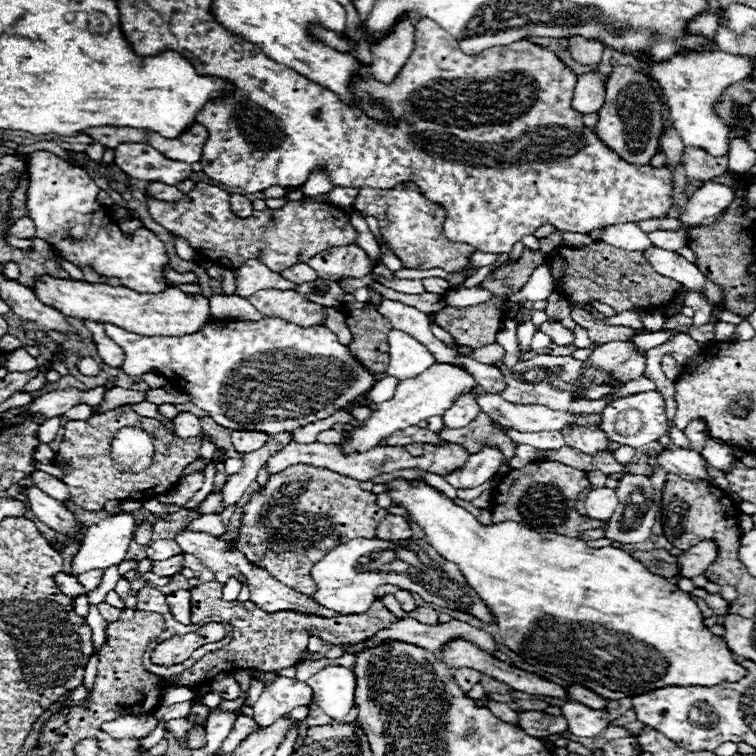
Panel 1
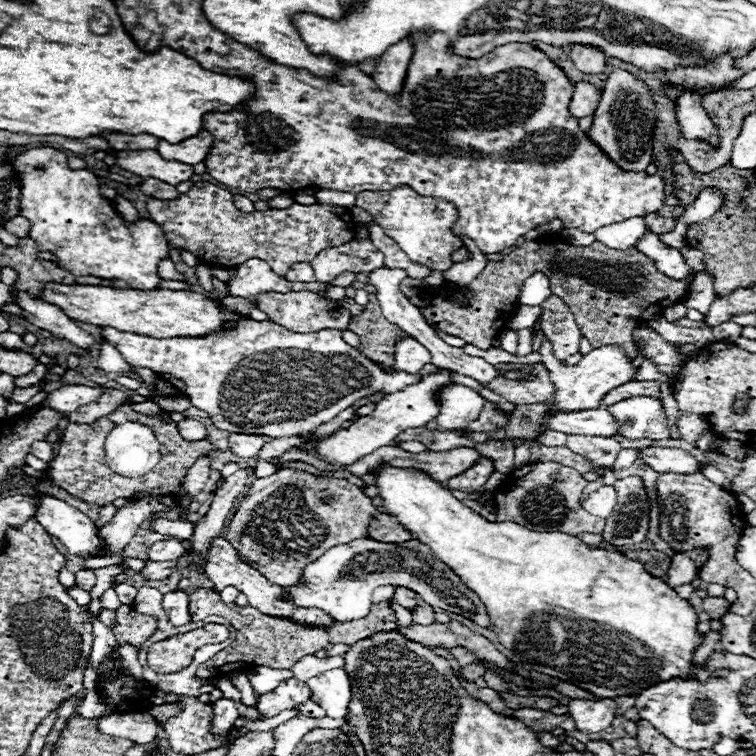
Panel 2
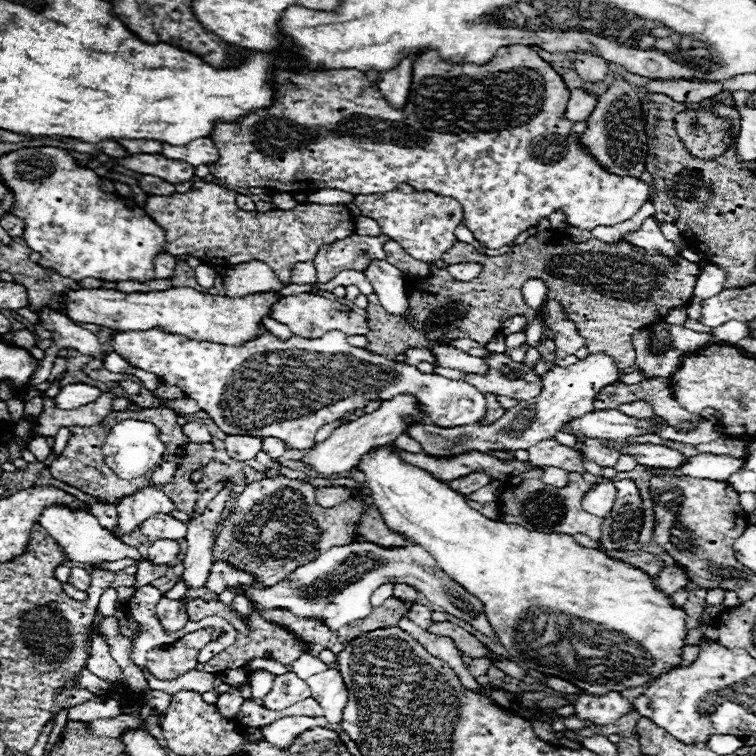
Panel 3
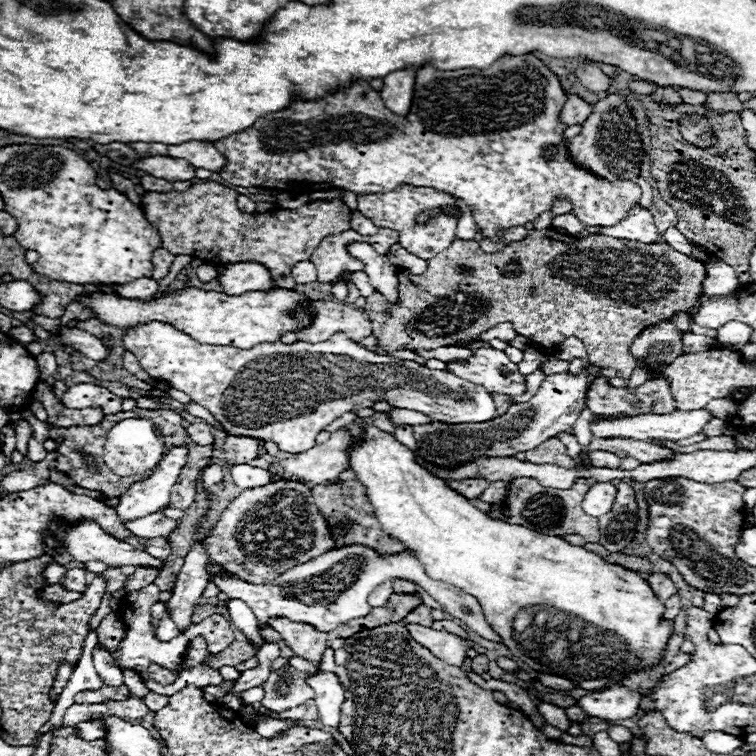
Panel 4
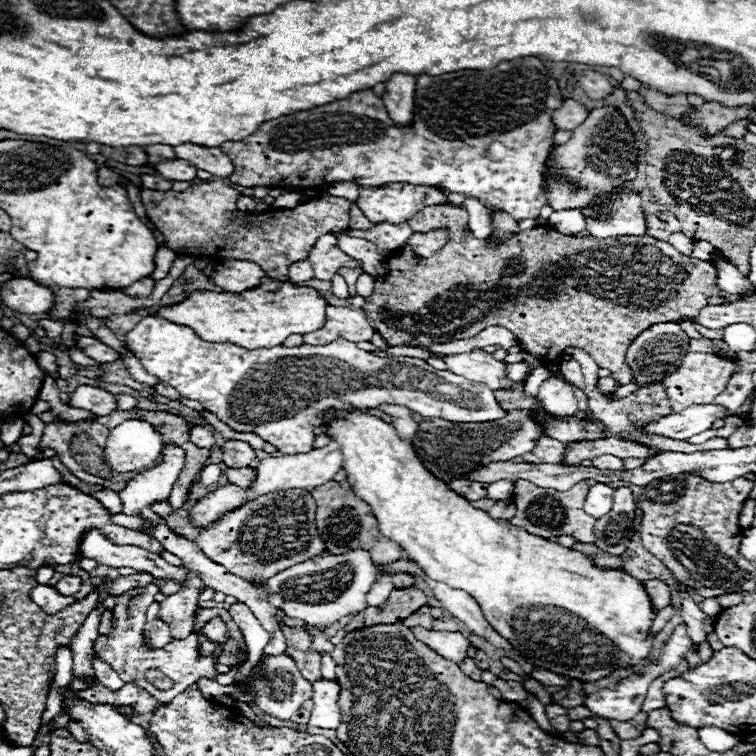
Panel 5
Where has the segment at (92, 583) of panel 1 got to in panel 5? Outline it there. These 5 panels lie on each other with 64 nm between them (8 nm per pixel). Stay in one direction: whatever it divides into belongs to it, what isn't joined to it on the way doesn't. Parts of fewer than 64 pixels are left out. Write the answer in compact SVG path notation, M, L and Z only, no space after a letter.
M66 576L56 584L56 590L62 596L72 596L72 594L76 594L80 590L80 586L82 586L82 578L80 576Z

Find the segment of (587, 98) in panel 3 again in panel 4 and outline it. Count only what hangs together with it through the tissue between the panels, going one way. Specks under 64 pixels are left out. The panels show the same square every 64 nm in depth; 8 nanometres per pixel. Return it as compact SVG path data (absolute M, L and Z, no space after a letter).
M568 96L568 100L566 100L566 104L562 106L562 110L560 110L560 122L564 122L566 126L574 126L574 124L582 124L586 118L588 118L588 114L592 112L592 104L588 104L588 102L584 102L582 98L578 98L578 96Z

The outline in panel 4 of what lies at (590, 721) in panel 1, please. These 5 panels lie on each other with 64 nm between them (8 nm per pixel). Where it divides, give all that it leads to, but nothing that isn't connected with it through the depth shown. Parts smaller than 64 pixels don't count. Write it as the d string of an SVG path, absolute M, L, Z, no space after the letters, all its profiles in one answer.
M614 684L610 688L604 688L600 692L592 692L586 694L578 700L578 706L594 718L600 720L624 720L624 718L632 718L638 710L640 710L640 700L642 700L642 692L632 692L630 688L622 686L622 684Z

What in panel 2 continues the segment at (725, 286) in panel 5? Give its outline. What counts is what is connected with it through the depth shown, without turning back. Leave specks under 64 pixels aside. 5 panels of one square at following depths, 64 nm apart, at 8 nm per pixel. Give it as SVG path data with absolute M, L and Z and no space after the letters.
M706 270L698 272L694 278L694 284L690 286L688 294L682 300L687 308L698 308L700 312L708 312L710 302L714 300L716 292L714 292L714 276Z

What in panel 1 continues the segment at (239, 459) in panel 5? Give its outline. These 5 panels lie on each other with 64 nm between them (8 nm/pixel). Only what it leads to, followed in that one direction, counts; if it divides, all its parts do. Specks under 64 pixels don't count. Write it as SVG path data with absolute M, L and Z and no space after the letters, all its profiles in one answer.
M232 432L232 444L234 450L240 454L248 454L252 450L260 450L260 446L264 446L268 442L268 434L260 434L260 432Z

